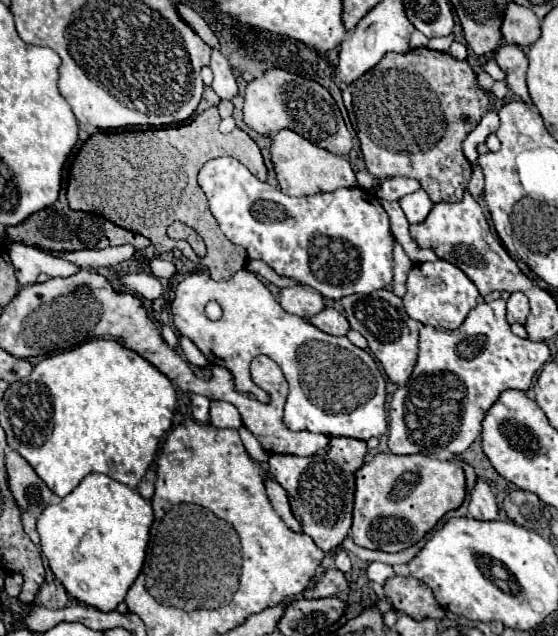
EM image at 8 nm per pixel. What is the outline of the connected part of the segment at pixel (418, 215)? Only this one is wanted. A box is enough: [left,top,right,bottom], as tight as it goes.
[400,188,434,224]

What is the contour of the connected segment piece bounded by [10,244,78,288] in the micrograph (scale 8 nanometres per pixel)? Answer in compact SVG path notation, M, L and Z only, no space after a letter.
M24 244L10 246L10 260L14 264L20 288L26 284L34 284L40 272L48 276L72 276L74 272L78 272L76 264L66 262L62 258L54 258L34 246L24 246Z

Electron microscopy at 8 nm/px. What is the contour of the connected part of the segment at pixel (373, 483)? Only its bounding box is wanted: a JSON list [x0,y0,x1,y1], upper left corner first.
[352,452,464,552]

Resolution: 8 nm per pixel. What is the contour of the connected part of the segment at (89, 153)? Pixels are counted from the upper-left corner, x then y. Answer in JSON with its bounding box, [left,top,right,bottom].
[66,106,266,280]

